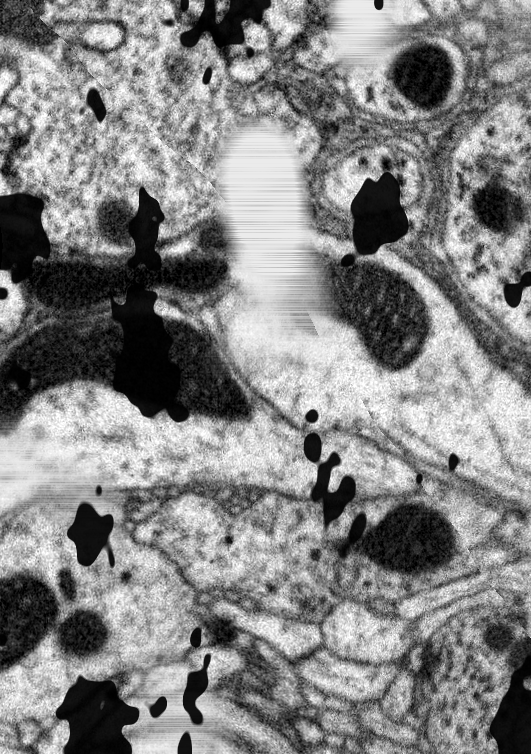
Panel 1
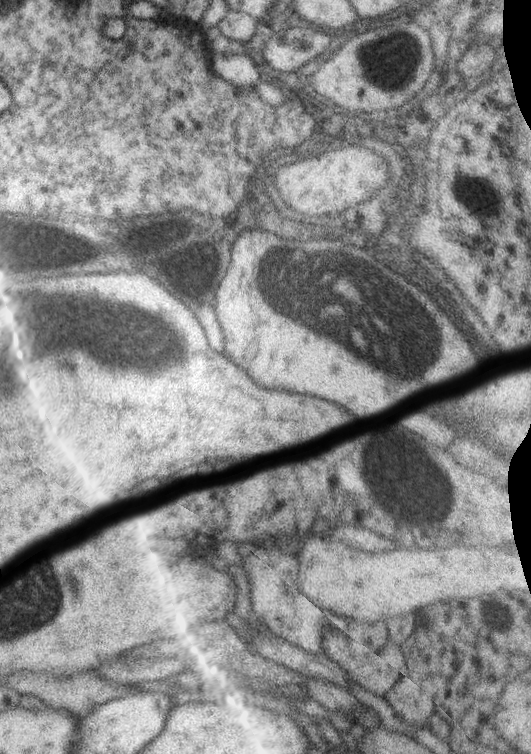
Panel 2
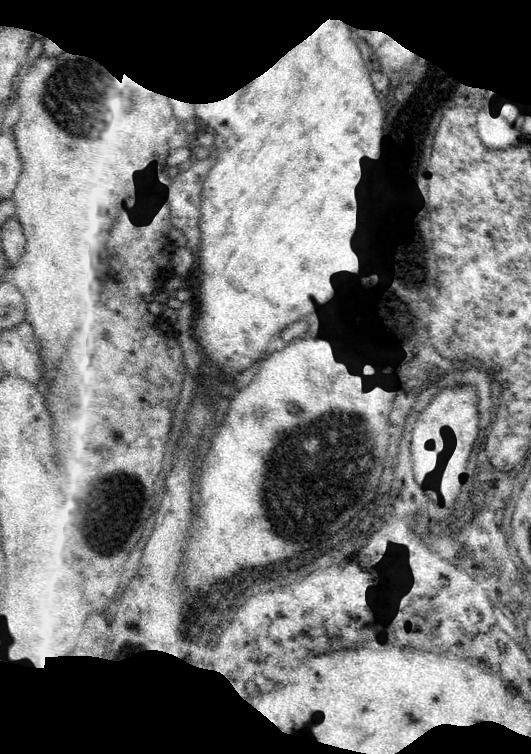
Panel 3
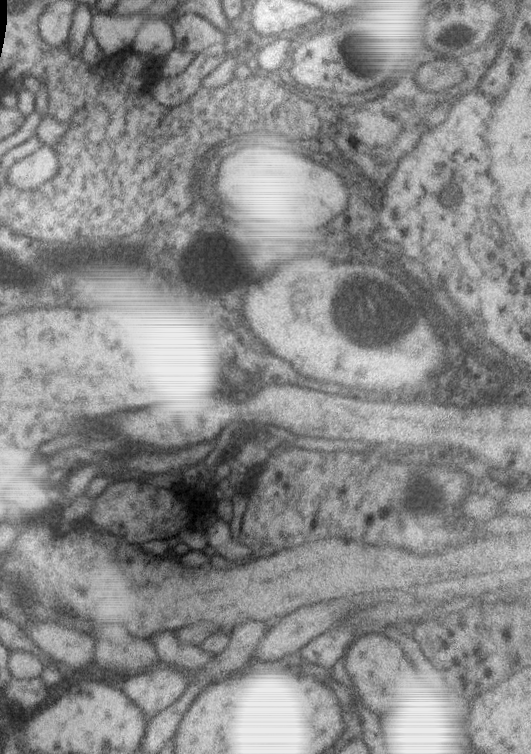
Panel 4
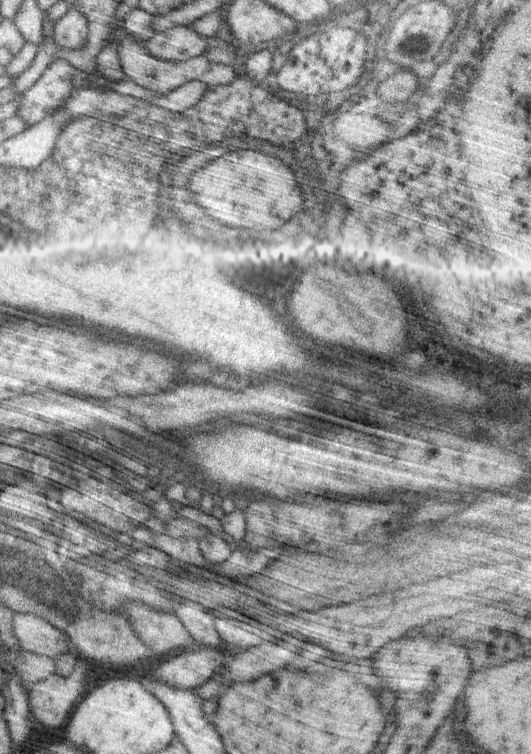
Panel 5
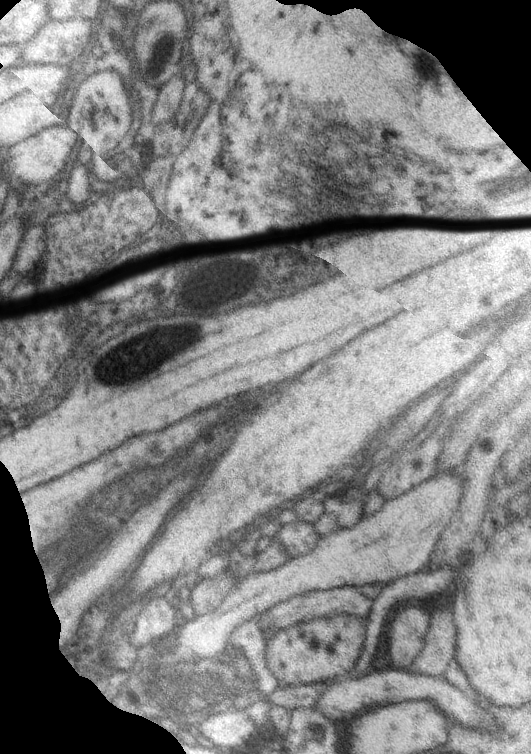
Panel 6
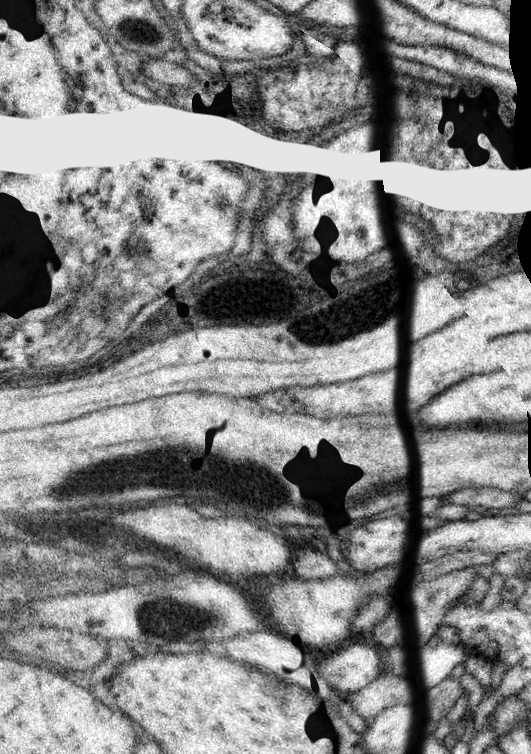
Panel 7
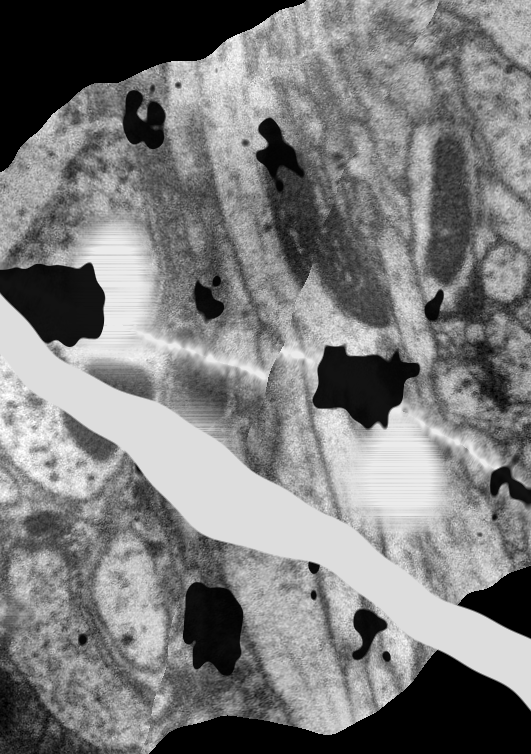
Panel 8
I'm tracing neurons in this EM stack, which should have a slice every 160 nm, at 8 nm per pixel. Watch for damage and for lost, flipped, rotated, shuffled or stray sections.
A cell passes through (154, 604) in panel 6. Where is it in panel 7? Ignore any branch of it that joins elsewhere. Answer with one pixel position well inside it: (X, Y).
(486, 498)

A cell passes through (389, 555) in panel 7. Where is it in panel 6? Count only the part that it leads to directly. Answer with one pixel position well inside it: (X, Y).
(295, 540)

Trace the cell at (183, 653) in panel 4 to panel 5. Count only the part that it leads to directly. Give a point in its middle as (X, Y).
(160, 633)

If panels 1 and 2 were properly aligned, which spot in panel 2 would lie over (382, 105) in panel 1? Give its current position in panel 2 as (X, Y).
(370, 106)

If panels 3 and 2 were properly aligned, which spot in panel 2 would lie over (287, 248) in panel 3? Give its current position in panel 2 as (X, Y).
(145, 367)

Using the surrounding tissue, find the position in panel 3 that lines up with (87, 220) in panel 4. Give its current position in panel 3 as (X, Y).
(453, 204)

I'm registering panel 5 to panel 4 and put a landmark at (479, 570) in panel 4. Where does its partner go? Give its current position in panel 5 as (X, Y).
(508, 565)

